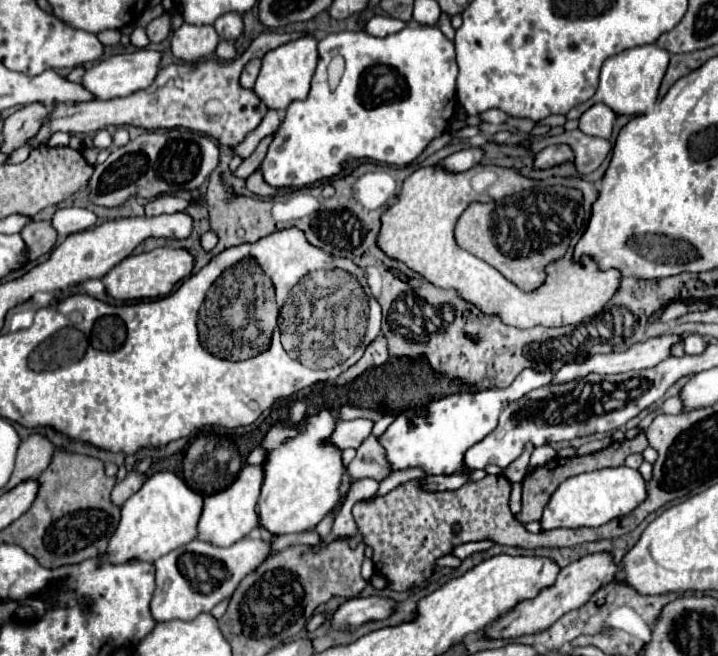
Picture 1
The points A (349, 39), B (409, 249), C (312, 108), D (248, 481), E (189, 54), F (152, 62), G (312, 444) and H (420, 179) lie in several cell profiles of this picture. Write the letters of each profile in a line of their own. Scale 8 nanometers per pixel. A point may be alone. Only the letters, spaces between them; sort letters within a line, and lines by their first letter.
A C
B H
D
E
F
G

